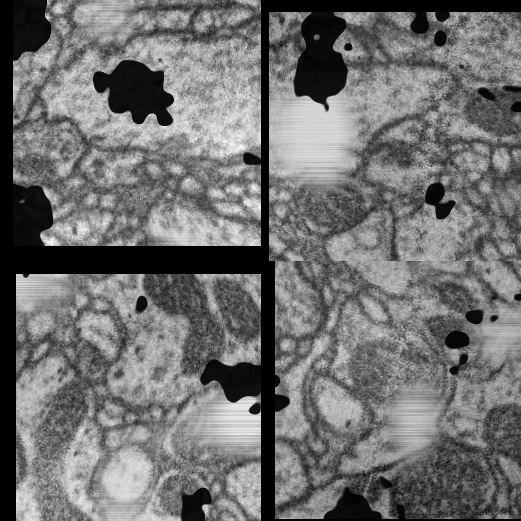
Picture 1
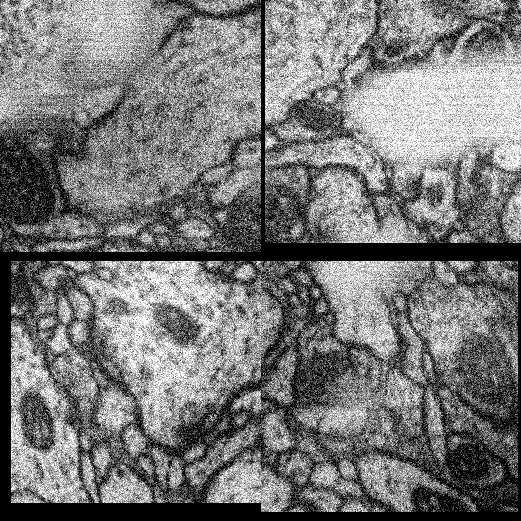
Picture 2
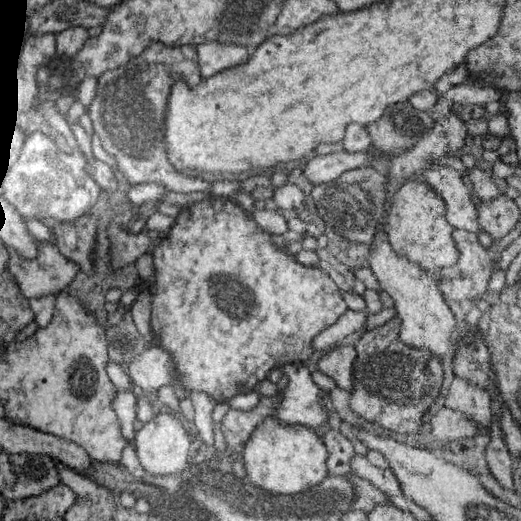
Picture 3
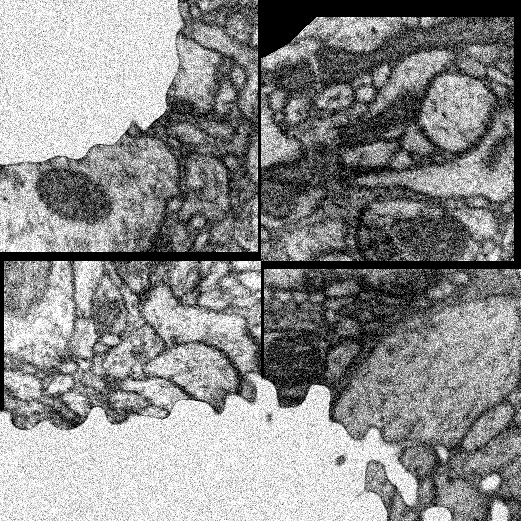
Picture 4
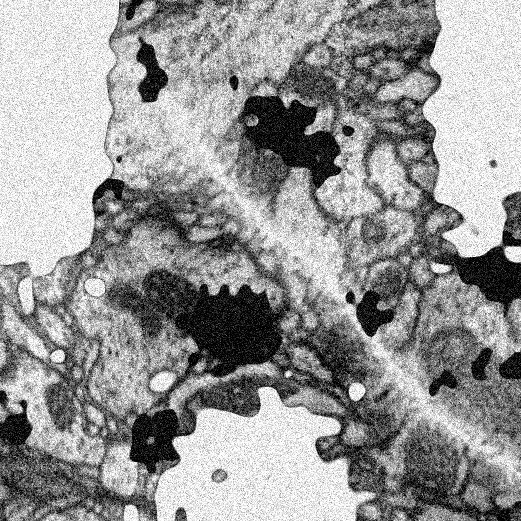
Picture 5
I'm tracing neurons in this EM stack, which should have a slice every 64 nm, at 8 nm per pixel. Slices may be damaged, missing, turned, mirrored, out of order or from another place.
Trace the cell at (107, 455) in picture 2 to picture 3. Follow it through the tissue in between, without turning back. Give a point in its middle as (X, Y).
(144, 410)

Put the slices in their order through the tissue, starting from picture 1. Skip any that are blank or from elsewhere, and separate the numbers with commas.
1, 5, 4, 3, 2

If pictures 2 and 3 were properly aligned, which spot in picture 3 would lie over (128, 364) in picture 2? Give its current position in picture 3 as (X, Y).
(181, 329)

